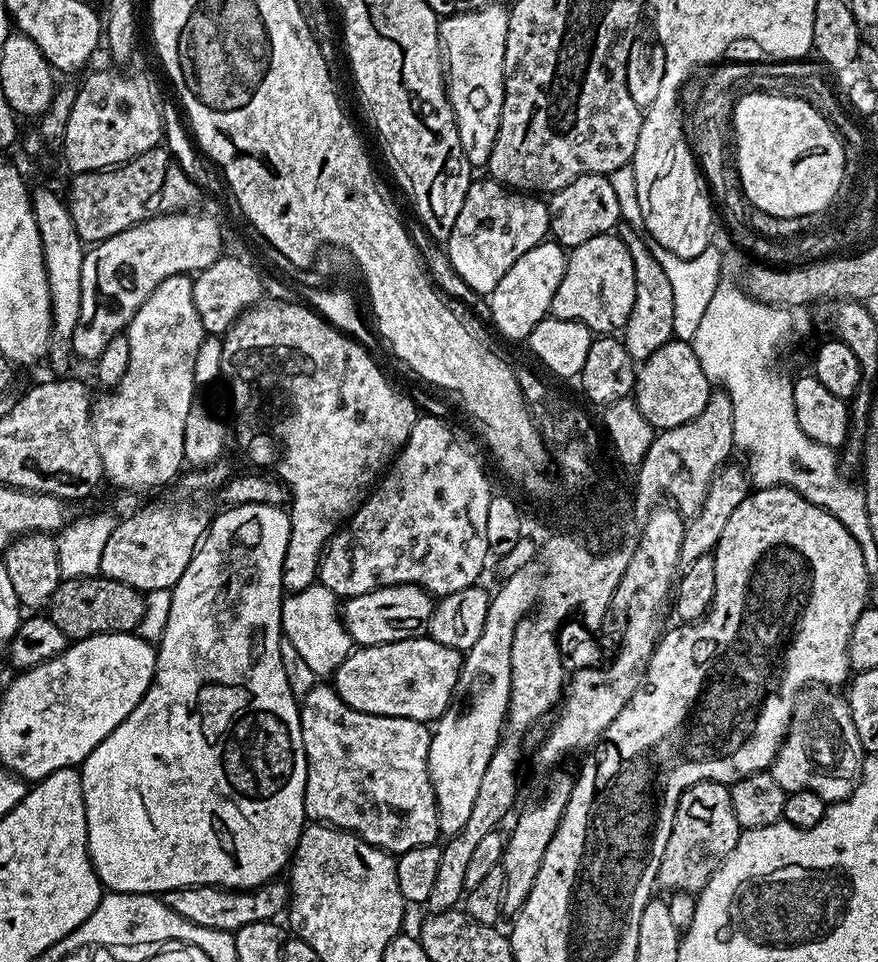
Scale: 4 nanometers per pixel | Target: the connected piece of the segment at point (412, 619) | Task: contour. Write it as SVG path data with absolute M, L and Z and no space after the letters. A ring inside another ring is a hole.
M395 584L366 594L349 596L342 604L344 628L357 645L369 648L375 644L389 644L406 640L409 635L423 629L432 617L434 597L416 584Z

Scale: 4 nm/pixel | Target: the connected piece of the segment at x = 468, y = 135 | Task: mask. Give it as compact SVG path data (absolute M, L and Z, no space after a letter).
M490 2L473 12L458 12L440 20L440 43L446 65L448 101L458 126L458 138L469 164L487 165L500 125L504 97L504 55L508 8Z

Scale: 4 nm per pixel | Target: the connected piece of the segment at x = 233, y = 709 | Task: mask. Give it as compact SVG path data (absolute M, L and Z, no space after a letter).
M240 504L225 507L217 520L209 523L200 547L190 558L186 574L170 589L169 617L165 632L158 643L156 653L156 676L146 690L142 702L130 710L130 714L108 737L98 745L78 771L82 782L84 799L84 826L88 841L88 856L96 877L105 889L113 892L147 892L163 894L172 888L214 884L229 890L247 890L277 879L280 871L289 867L292 853L300 833L306 827L304 814L304 791L308 763L302 746L300 704L292 696L287 684L279 653L280 606L286 595L282 582L282 562L286 558L292 521L283 507L262 504Z

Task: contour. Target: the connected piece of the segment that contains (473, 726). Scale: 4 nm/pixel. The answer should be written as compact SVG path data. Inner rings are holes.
M520 568L491 597L486 626L478 642L463 653L460 681L468 686L459 691L458 702L435 721L428 751L428 773L436 795L440 836L451 838L466 826L470 810L486 766L506 732L506 717L512 693L510 650L514 646L514 630L533 611L540 594L542 576L532 568Z

